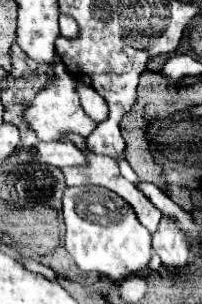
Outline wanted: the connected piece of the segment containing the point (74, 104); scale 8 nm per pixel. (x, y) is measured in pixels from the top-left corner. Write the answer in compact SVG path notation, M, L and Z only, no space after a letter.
M55 56L55 64L51 68L55 72L55 78L47 82L47 88L41 90L35 100L29 102L25 120L31 124L37 138L43 142L61 142L71 132L75 132L79 136L89 136L91 130L95 128L95 122L81 108L79 96L75 92L75 80L71 78L71 74L67 74L67 68L63 66L63 62L57 56Z

